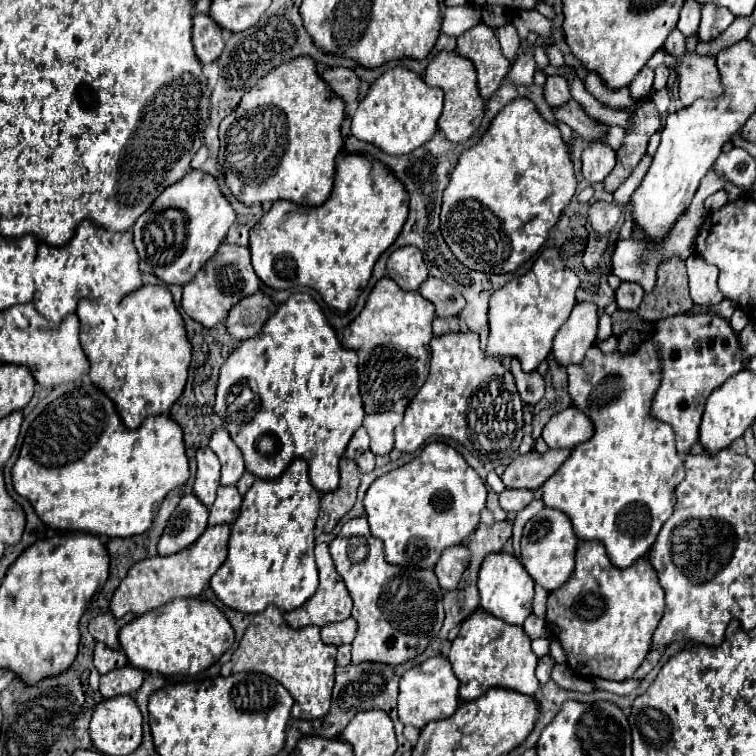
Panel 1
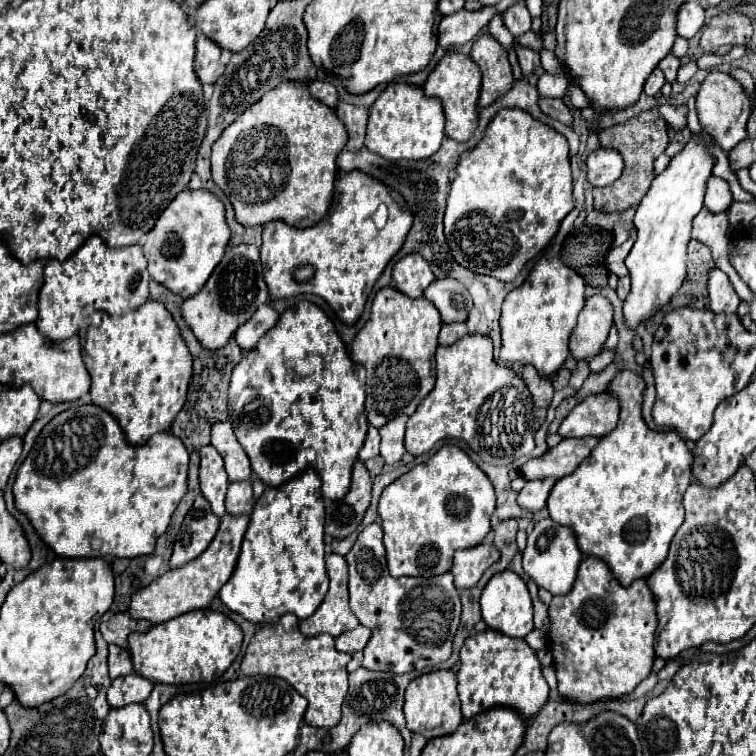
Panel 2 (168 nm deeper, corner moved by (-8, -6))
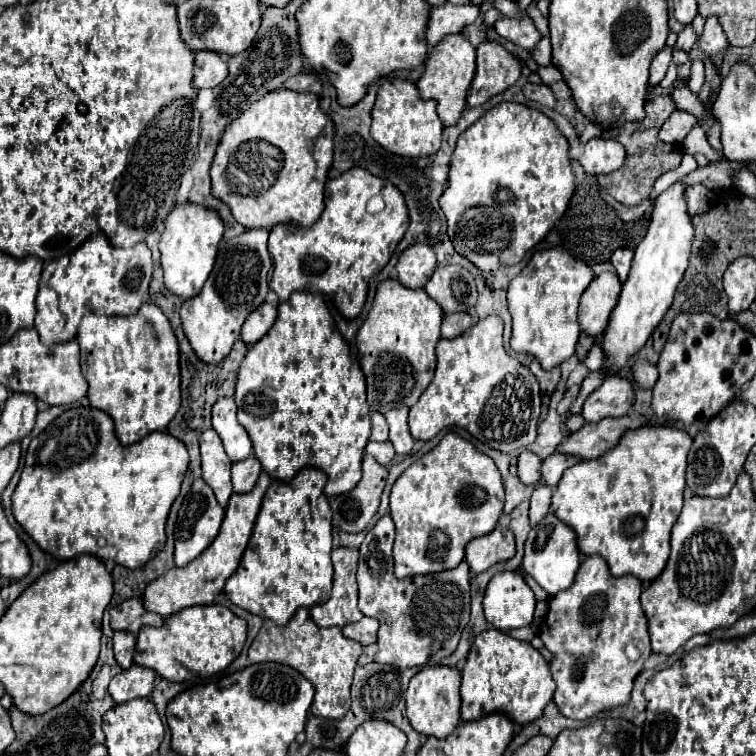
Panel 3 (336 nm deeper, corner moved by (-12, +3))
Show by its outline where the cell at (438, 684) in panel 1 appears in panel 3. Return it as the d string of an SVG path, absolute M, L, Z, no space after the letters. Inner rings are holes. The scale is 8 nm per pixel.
M434 665L416 673L406 691L406 715L418 733L436 739L448 737L460 723L460 671L456 667Z

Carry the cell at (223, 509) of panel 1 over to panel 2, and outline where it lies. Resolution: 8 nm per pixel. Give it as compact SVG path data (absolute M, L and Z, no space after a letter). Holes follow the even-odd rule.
M232 482L228 486L226 494L226 512L230 516L242 516L250 514L254 508L254 496L252 496L252 482Z

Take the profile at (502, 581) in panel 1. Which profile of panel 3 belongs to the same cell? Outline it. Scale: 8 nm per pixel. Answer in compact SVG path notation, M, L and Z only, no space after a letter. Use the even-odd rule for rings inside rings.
M496 573L484 595L484 617L500 631L532 623L534 593L520 573Z

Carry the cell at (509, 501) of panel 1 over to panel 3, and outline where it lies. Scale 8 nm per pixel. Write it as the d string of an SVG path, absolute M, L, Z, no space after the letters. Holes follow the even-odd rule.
M552 453L544 463L542 463L542 483L550 485L550 487L556 487L562 473L576 465L580 461L580 457L572 457L572 455L566 455L566 453Z

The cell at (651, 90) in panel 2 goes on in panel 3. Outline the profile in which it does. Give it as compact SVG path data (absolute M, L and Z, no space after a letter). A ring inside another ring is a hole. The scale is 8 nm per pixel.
M664 47L664 49L654 57L654 61L652 61L652 65L650 65L650 85L652 85L652 87L656 87L656 85L664 79L670 61L672 61L672 47Z

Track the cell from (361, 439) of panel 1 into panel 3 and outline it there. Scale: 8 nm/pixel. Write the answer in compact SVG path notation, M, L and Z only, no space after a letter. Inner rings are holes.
M372 411L372 441L386 441L388 439L388 423L382 413Z

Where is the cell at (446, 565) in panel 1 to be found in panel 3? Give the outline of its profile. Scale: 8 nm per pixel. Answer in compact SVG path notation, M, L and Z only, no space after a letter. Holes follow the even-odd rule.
M496 527L484 537L476 537L466 547L466 561L472 573L482 573L500 561L514 557L514 537L510 529Z

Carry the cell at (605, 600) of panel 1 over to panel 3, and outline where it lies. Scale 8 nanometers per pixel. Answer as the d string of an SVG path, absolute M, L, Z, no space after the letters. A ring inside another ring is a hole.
M590 555L582 561L574 585L550 597L550 611L544 621L548 631L540 631L540 639L544 647L552 653L550 673L556 681L554 703L564 717L582 721L594 717L600 711L614 709L630 701L634 679L652 653L648 623L640 607L640 593L642 583L636 577L614 577L608 565L598 555Z

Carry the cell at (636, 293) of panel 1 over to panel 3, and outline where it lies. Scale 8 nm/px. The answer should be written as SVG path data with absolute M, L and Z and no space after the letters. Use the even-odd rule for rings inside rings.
M616 249L614 253L612 253L612 259L610 259L610 263L614 265L614 269L616 269L616 275L620 277L620 281L624 283L626 281L626 277L628 277L628 271L630 271L630 263L632 263L632 251L626 251L626 249Z

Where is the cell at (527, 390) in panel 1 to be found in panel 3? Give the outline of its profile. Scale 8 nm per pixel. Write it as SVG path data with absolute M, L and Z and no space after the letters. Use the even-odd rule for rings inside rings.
M534 359L534 361L530 363L530 371L532 371L534 377L538 379L542 393L544 393L544 395L552 395L554 389L556 389L556 385L558 385L558 381L560 381L560 369L556 367L556 369L544 371L544 369L540 369L540 363Z

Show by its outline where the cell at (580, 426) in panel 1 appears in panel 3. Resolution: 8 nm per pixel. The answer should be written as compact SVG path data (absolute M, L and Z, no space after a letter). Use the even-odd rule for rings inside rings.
M610 375L604 383L586 399L582 417L590 423L602 421L606 417L624 417L634 405L634 389L626 377Z

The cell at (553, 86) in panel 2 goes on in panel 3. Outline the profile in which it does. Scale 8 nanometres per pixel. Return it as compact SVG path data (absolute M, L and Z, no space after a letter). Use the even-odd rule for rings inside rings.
M542 37L542 41L536 43L536 49L530 49L532 59L538 65L550 65L552 63L552 49L550 49L550 39Z

